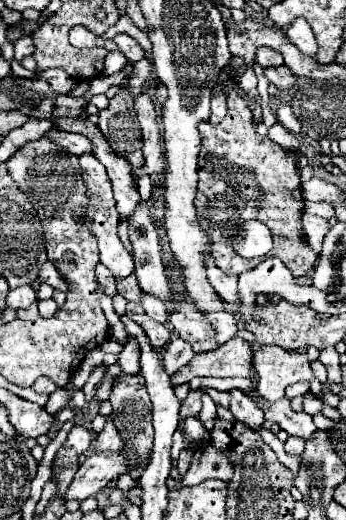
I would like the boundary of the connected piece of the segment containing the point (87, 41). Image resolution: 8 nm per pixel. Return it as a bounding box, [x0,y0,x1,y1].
[69,26,117,52]

